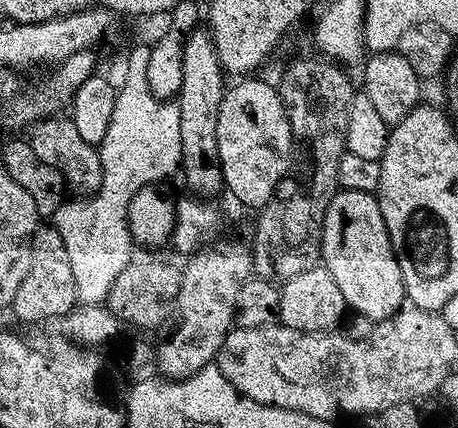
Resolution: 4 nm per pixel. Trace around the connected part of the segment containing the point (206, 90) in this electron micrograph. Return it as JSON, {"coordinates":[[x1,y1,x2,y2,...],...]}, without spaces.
{"coordinates":[[193,29,187,32,184,39,184,56,182,57,182,85,180,94,175,96,176,108,180,111,180,128,182,129,182,176,188,182,193,196,216,197,219,191,225,190,220,158,218,157,218,109,222,109,222,97,226,90,226,72,218,61,212,32,208,29]]}

